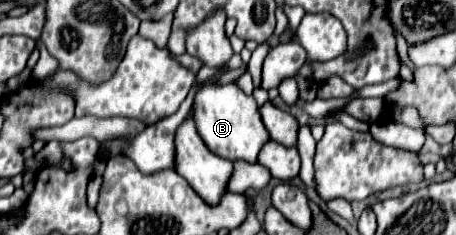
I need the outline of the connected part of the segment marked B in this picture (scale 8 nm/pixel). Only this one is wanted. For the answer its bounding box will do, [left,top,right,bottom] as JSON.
[195,83,271,163]

